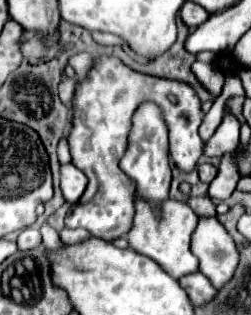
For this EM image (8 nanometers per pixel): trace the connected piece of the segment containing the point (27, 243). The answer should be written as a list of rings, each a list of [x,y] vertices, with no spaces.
[[[28,227],[28,229],[24,229],[18,235],[16,243],[18,243],[18,249],[20,251],[28,251],[28,249],[34,249],[34,247],[40,247],[42,245],[42,235],[40,235],[40,231]]]

